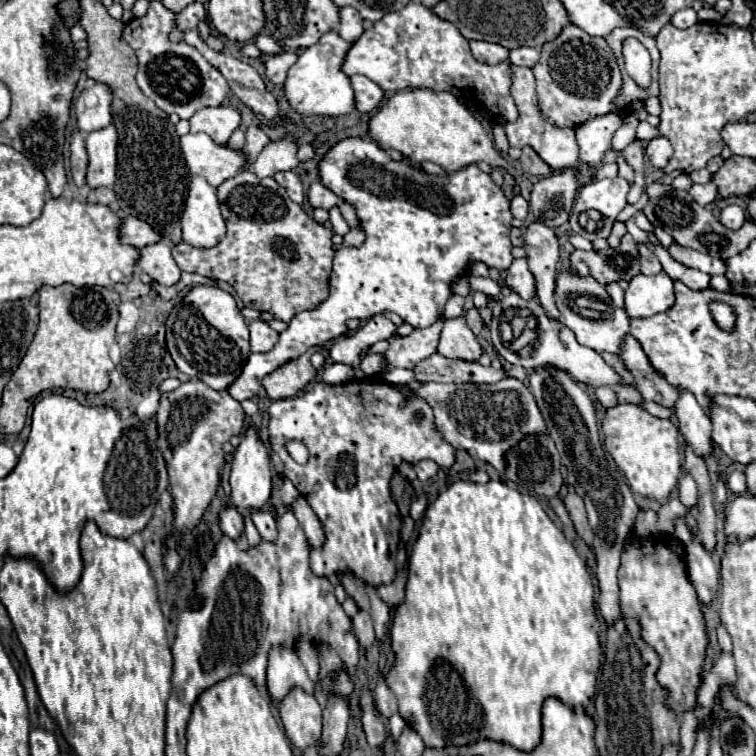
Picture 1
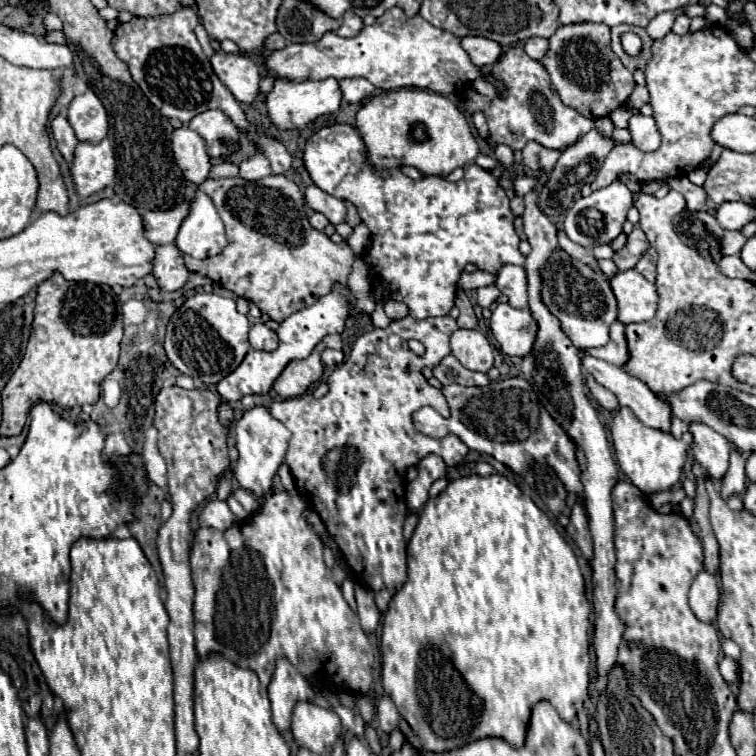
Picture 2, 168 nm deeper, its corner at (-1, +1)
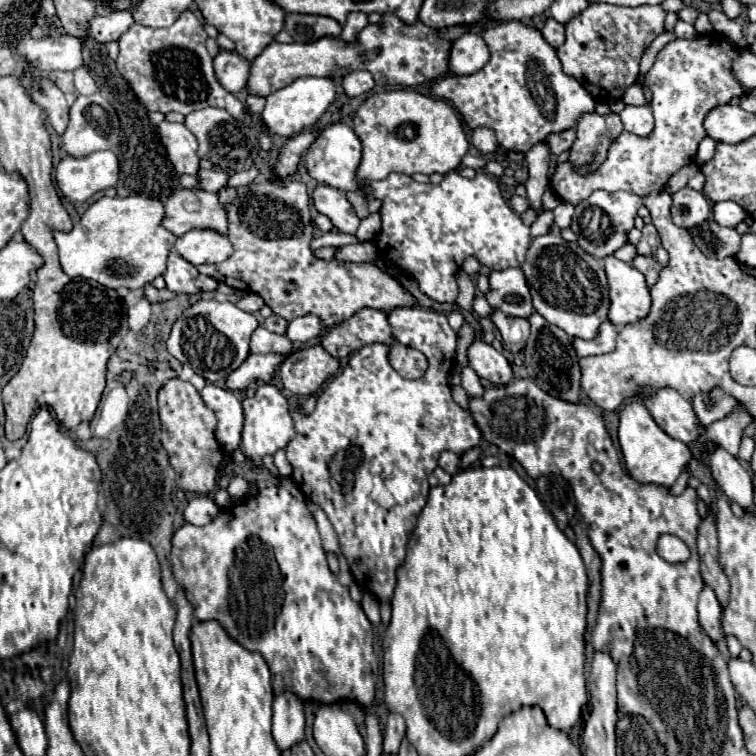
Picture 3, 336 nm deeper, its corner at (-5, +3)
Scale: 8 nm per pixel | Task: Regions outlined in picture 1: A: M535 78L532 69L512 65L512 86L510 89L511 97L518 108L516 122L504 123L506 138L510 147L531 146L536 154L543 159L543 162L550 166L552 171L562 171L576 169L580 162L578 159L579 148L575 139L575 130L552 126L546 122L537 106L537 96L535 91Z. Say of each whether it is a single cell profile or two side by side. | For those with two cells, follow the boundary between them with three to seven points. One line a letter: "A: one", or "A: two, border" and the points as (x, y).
A: one

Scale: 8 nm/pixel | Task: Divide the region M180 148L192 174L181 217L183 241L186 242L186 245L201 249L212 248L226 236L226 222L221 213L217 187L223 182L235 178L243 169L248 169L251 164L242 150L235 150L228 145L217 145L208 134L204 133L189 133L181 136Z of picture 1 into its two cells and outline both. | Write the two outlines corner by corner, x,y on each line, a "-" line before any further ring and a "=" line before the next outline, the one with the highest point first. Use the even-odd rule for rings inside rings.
189,133
180,137
180,148
192,175
202,175
212,186
235,178
250,162
242,150
217,145
208,134
=
192,175
188,184
188,193
184,202
184,212
181,217
182,237
186,245
201,249
212,248
226,236
226,222
221,213
217,197
217,187
207,182
202,175

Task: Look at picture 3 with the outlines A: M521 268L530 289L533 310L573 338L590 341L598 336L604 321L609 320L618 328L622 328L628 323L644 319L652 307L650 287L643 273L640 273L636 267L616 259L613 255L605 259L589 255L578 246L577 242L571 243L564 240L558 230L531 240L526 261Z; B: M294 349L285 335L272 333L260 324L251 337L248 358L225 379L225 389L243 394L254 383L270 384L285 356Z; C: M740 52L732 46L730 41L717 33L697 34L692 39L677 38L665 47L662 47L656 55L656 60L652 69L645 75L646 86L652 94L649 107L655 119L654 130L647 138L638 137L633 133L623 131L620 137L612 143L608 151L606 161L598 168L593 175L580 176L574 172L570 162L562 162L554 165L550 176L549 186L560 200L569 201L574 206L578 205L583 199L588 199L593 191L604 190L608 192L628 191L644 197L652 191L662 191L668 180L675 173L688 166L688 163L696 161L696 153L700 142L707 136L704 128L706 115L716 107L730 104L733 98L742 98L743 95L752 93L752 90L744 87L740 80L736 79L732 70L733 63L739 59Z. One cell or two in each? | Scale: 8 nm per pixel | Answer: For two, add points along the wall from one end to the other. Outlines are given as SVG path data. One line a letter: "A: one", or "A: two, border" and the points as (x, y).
A: two, border (604, 259), (604, 272), (609, 290), (608, 319)
B: two, border (250, 354), (252, 352), (277, 352), (285, 355)
C: one

